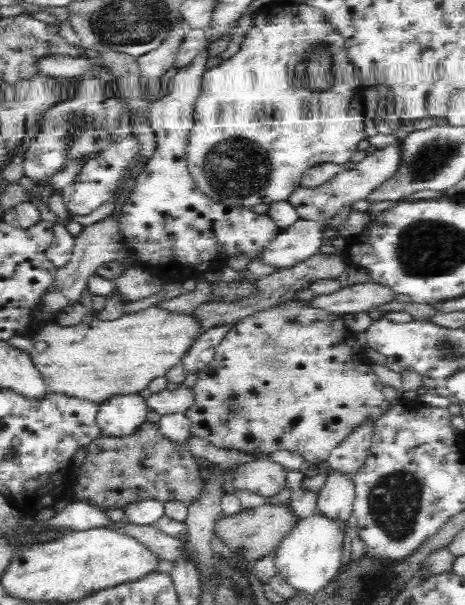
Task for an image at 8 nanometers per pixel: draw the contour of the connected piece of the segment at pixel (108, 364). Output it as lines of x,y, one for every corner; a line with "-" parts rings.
153,305
143,311
124,314
113,321
101,321
94,317
91,323
79,323
77,326
50,324
32,341
34,347
28,354
46,381
47,391
101,404
115,396
135,395
147,389
155,377
163,377
171,367
181,364
183,356
205,332
202,320
195,311
179,313

